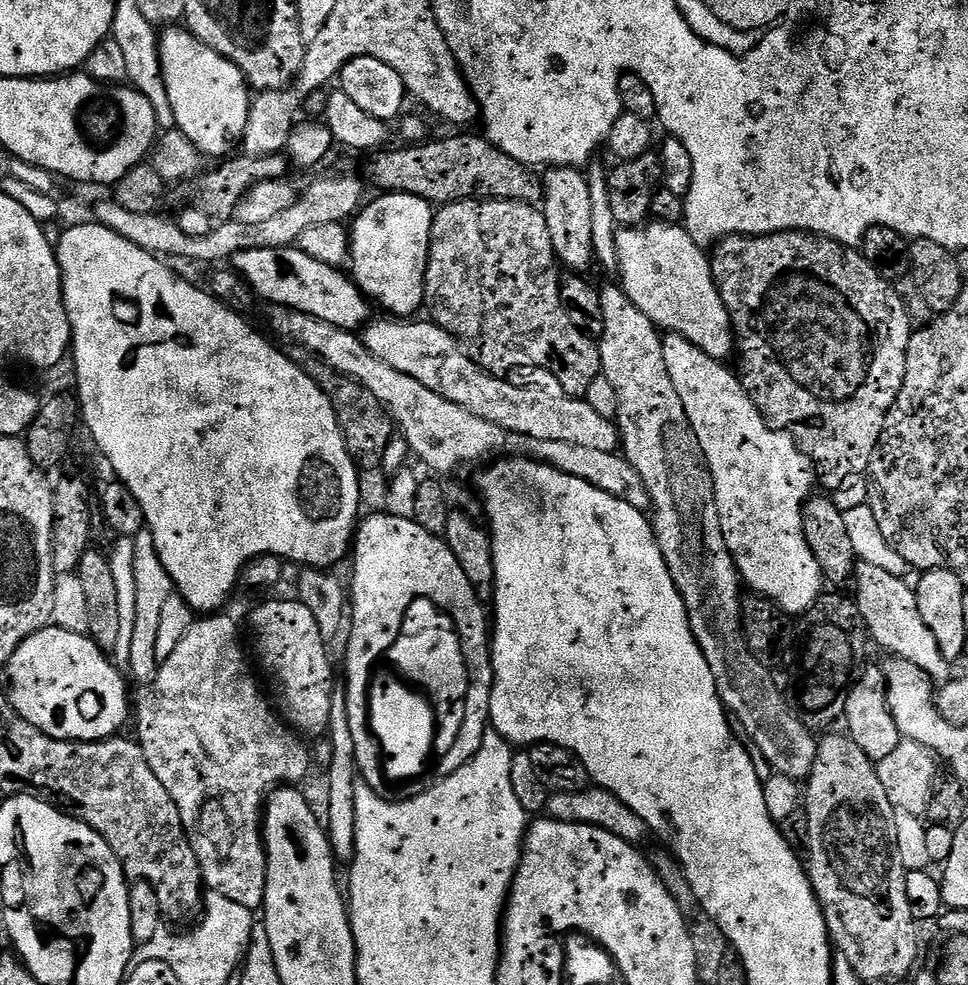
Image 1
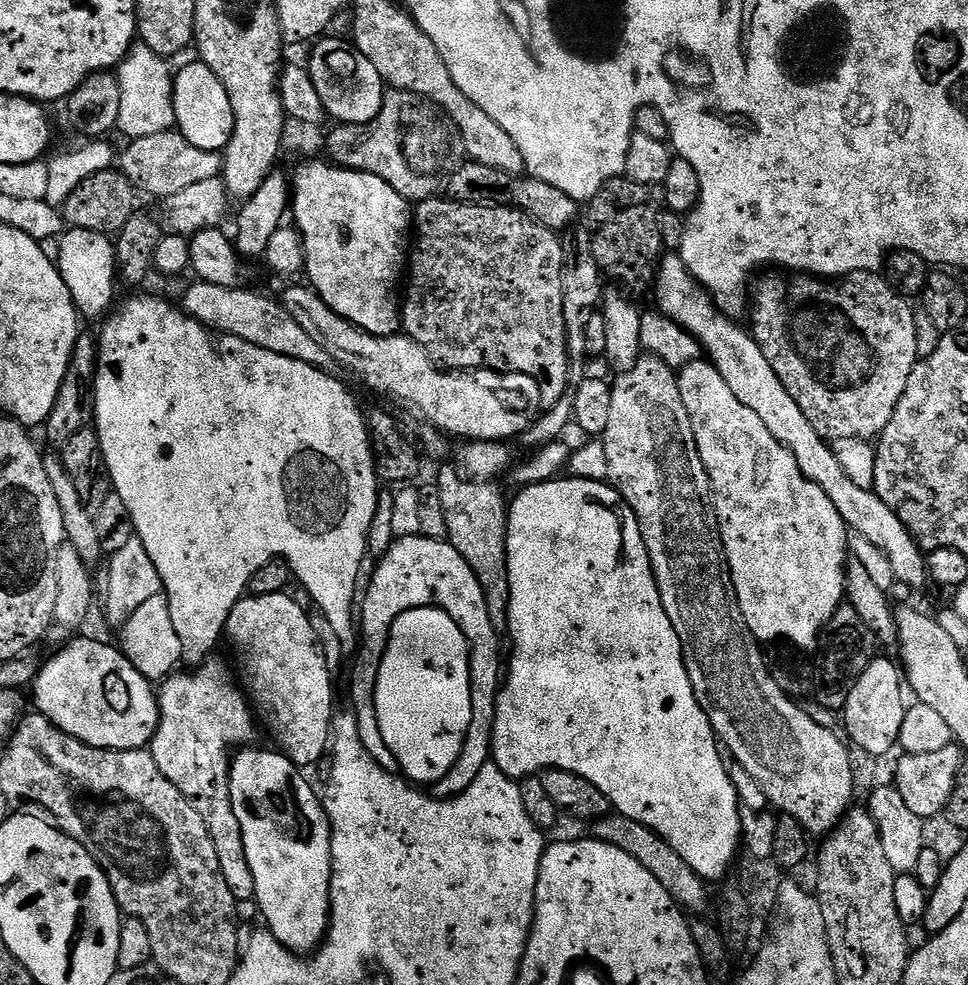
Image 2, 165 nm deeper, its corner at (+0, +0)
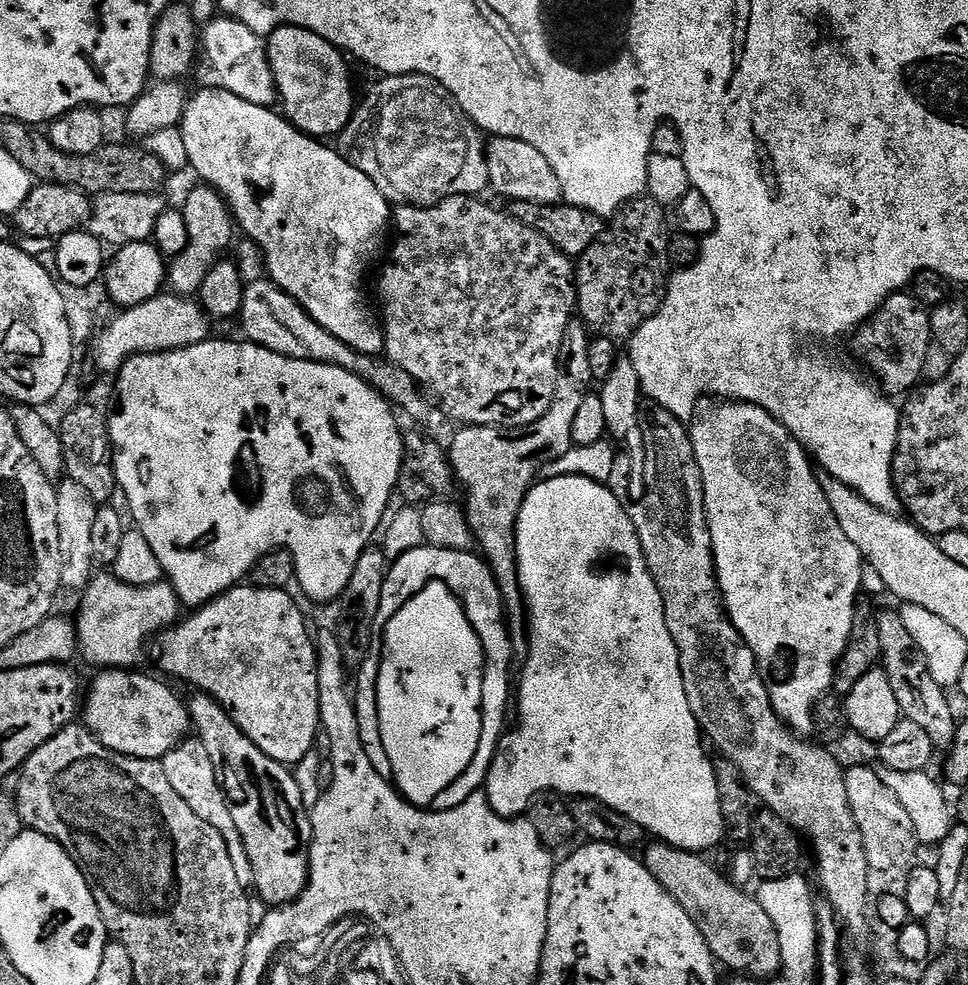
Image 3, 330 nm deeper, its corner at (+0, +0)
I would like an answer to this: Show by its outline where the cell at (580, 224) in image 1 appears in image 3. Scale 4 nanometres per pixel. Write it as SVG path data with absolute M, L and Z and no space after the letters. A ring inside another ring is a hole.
M573 318L566 326L566 334L562 334L562 346L558 350L558 382L554 382L554 402L550 402L550 410L538 422L530 422L521 428L495 428L494 426L478 426L470 424L457 427L452 436L452 445L447 445L448 460L452 464L452 475L457 485L464 487L462 507L470 522L470 530L476 539L476 548L488 569L498 582L498 590L502 594L504 615L508 625L508 637L512 643L512 658L517 665L523 666L528 661L528 629L530 621L524 602L524 591L520 585L518 574L518 554L516 553L516 527L518 514L522 510L522 502L526 494L537 483L544 467L566 454L573 448L574 418L578 414L582 402L590 394L590 386L594 381L590 374L590 335L587 325L580 318Z

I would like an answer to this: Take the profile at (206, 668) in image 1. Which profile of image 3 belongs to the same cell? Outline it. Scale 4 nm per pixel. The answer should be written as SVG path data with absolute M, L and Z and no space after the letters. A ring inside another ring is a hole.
M185 738L177 748L167 752L162 763L166 770L166 779L170 786L174 786L174 791L186 801L186 806L190 806L190 810L194 810L194 814L198 814L202 822L210 822L210 826L214 826L214 830L222 834L230 850L230 862L234 862L234 871L238 873L238 882L242 882L244 888L251 889L254 885L254 870L250 866L242 834L238 834L238 826L234 826L234 814L230 814L228 800L220 789L214 762L210 762L210 750L202 746L199 738Z

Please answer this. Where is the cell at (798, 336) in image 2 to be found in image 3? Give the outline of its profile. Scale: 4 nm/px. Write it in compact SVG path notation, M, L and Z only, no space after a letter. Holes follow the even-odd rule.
M911 294L894 295L889 300L884 301L884 305L856 329L851 340L857 358L869 368L867 371L874 377L875 383L885 393L891 394L893 397L900 395L903 397L905 394L911 393L921 383L922 366L926 363L926 354L934 343L929 309L920 305Z

